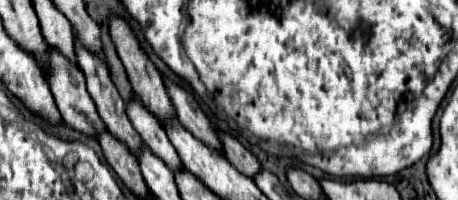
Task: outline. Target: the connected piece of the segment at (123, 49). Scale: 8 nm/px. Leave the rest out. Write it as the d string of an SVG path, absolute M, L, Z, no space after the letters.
M113 17L113 19L111 19L111 37L113 37L115 45L117 45L119 59L123 61L123 65L125 65L125 69L127 69L129 81L131 81L133 91L135 91L135 95L139 97L139 101L145 103L145 107L161 121L161 125L165 125L167 121L173 121L173 119L175 119L175 107L173 107L173 103L171 103L171 97L169 97L167 87L165 87L165 83L163 83L163 77L161 77L161 73L155 69L155 65L149 61L149 57L145 55L145 51L139 47L139 43L137 43L137 39L135 39L131 27L127 25L127 21L123 21L123 19L119 19L119 17Z

